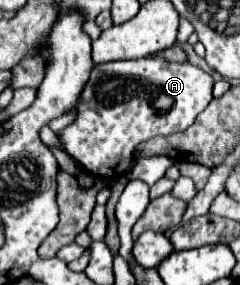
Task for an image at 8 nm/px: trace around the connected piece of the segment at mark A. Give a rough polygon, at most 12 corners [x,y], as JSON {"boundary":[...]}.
{"boundary":[[158,56],[96,64],[60,134],[90,174],[184,132],[214,78]]}

